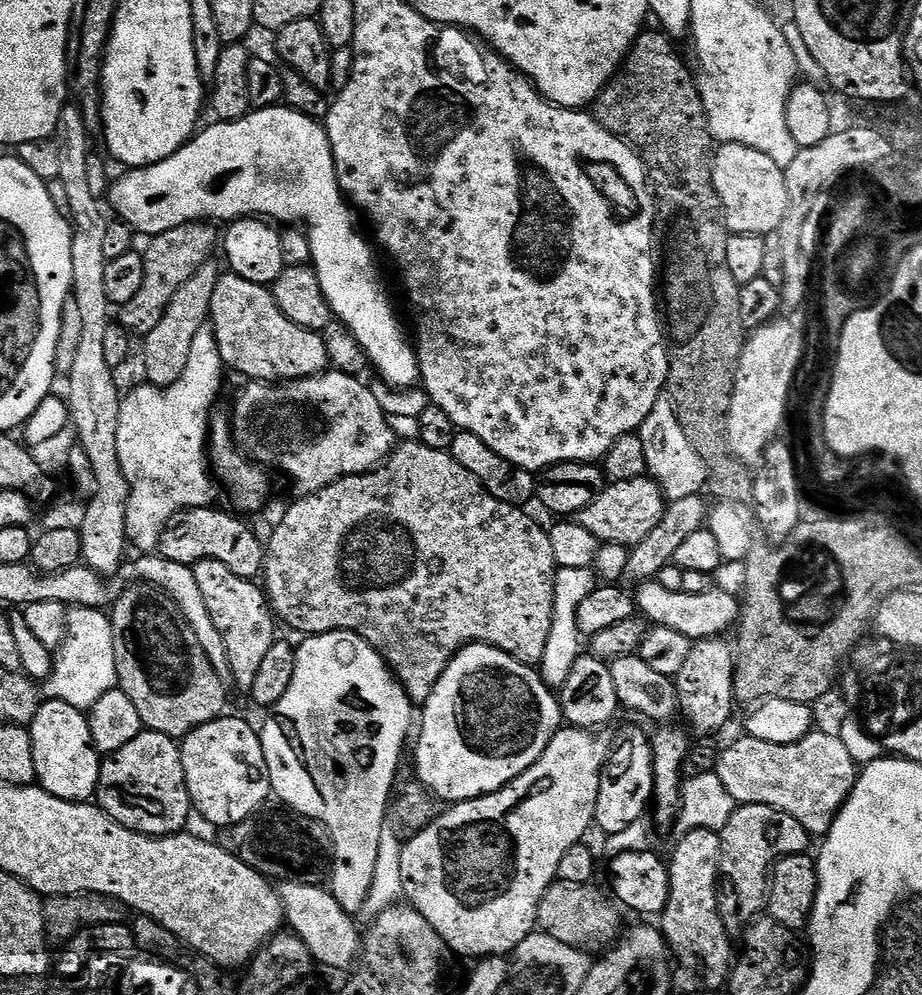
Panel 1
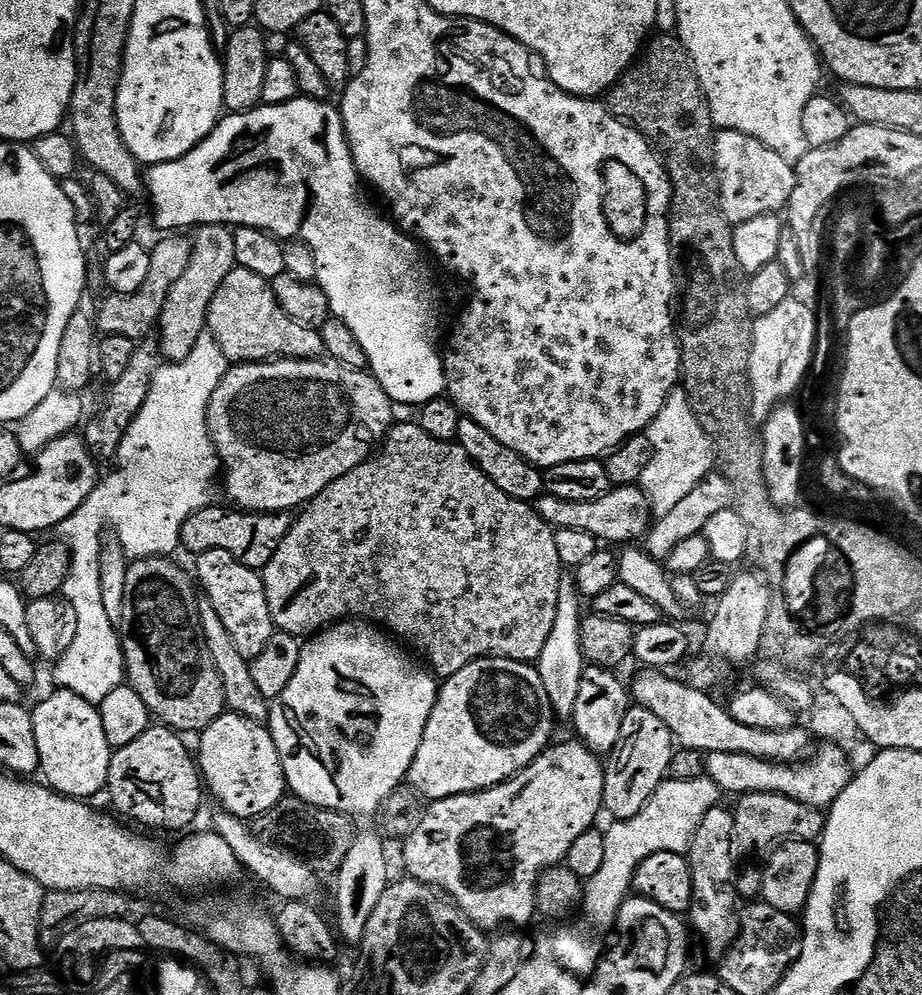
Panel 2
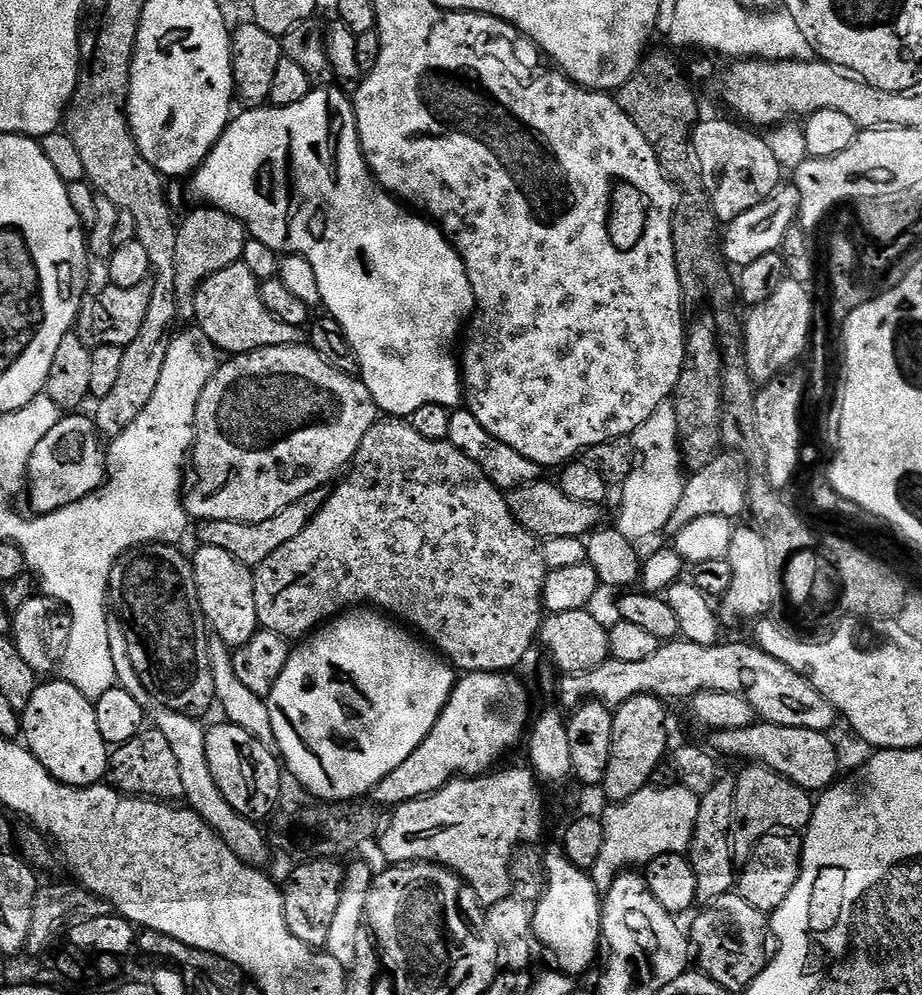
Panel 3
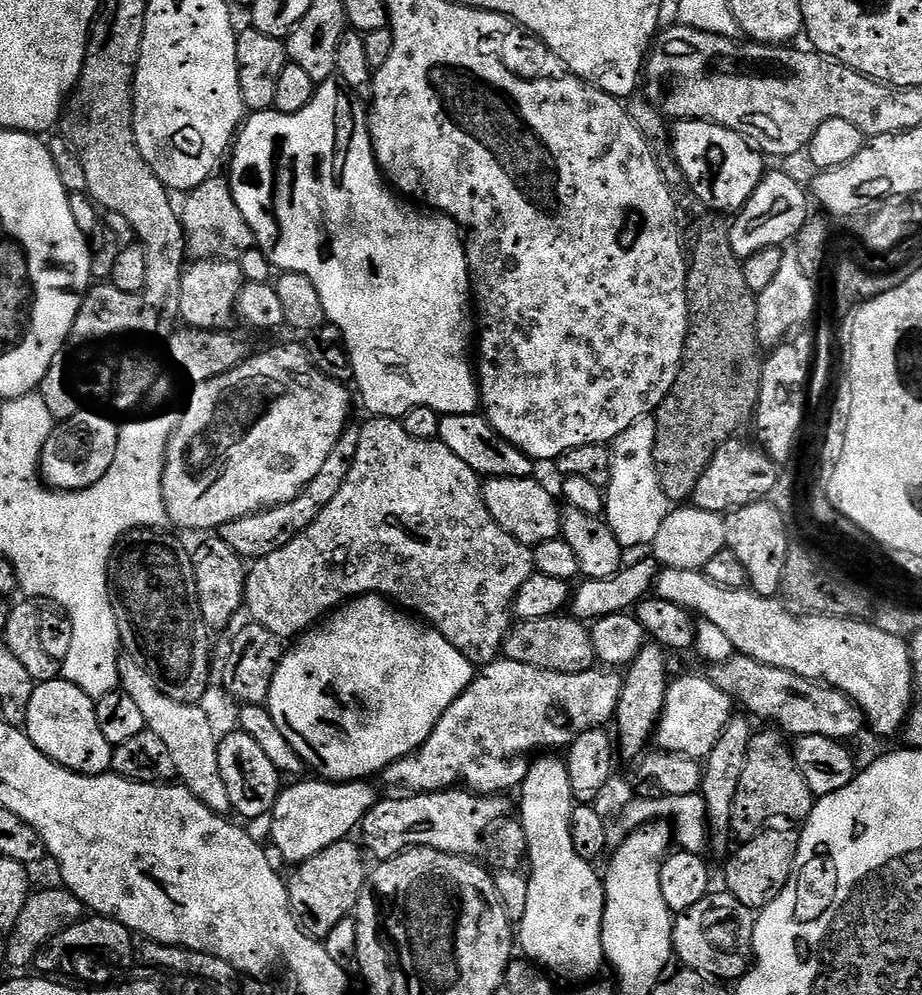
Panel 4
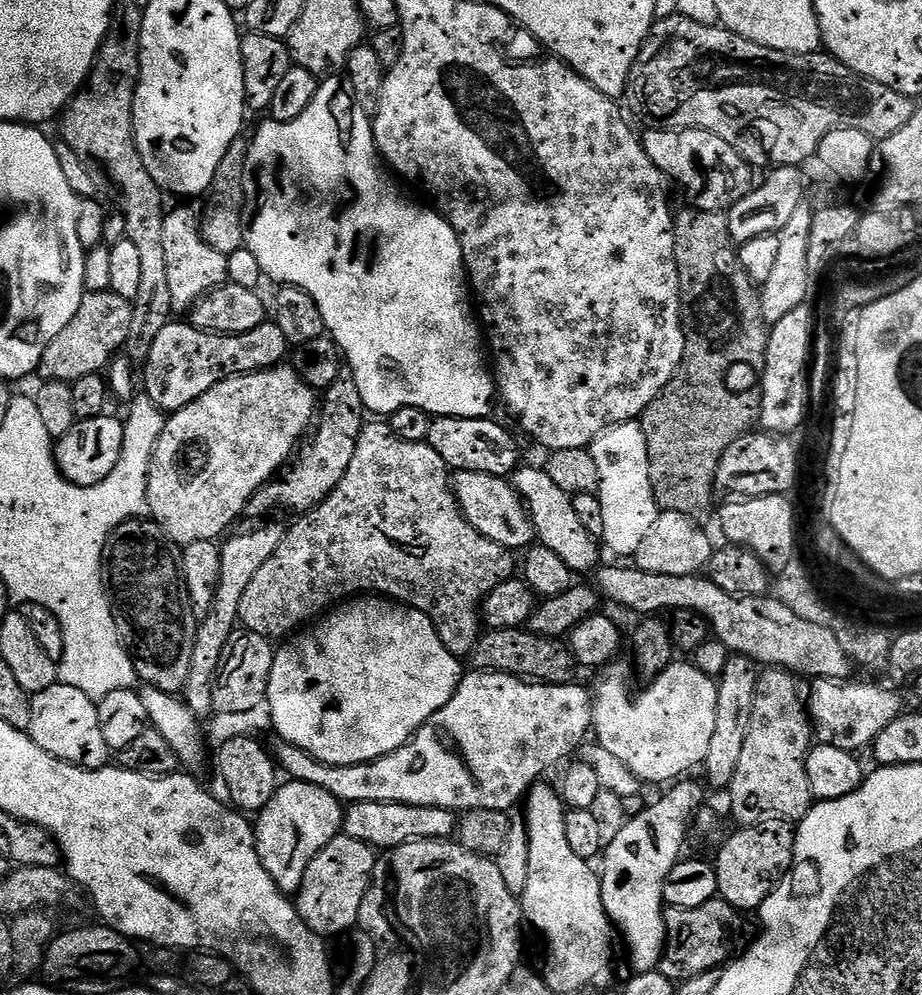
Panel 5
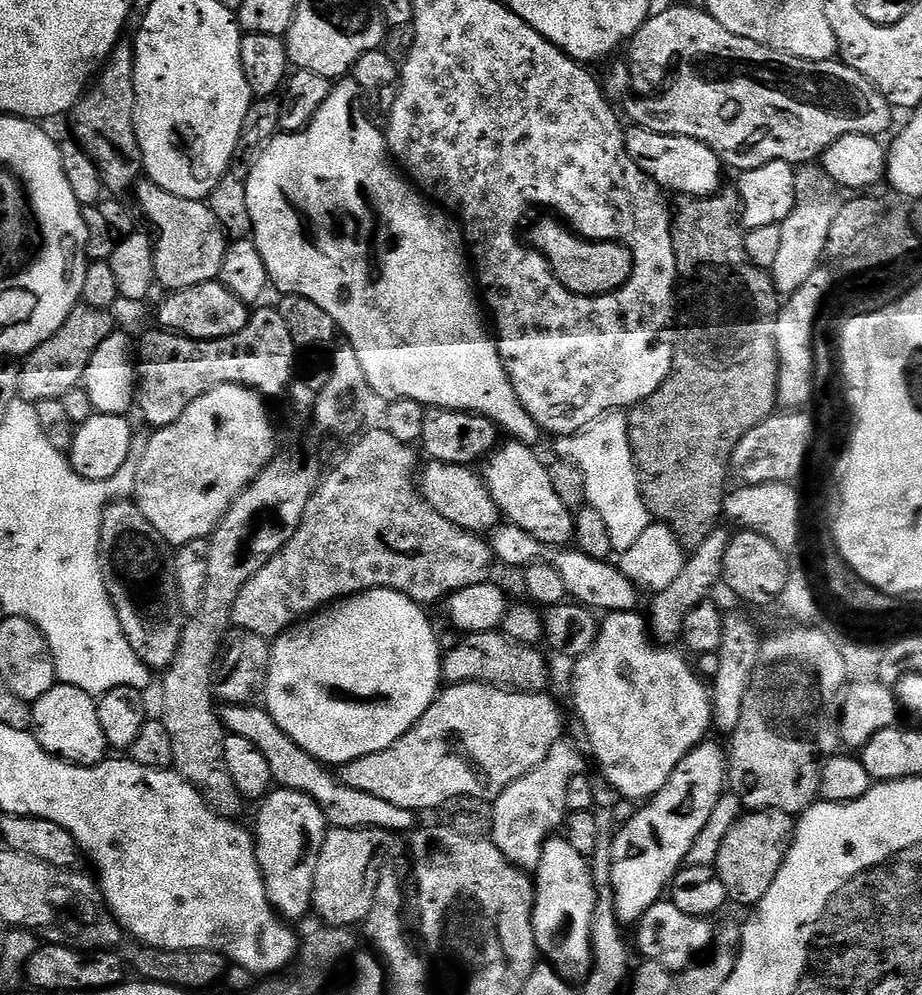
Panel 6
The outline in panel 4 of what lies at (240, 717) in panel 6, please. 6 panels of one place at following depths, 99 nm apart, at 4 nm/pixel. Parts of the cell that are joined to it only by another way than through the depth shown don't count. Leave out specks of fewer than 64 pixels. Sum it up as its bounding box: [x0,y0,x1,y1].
[359,786,514,861]

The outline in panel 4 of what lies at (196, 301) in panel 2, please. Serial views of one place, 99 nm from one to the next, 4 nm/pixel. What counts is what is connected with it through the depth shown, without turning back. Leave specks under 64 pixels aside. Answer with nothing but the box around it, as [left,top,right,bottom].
[179,174,257,262]

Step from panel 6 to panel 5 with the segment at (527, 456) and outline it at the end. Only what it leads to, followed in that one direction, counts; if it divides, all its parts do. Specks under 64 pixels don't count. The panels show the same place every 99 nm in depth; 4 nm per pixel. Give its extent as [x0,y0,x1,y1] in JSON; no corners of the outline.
[510,466,601,574]

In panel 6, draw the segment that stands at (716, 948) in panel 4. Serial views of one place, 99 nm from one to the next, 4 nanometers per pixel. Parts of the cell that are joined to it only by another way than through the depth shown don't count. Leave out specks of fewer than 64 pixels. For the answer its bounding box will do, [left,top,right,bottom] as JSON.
[635,898,714,974]

